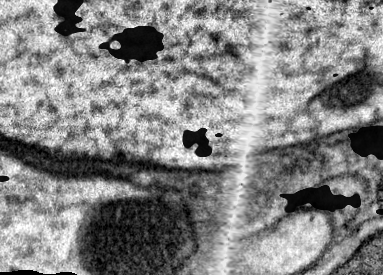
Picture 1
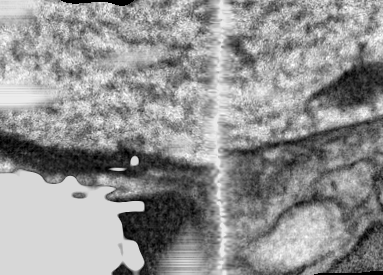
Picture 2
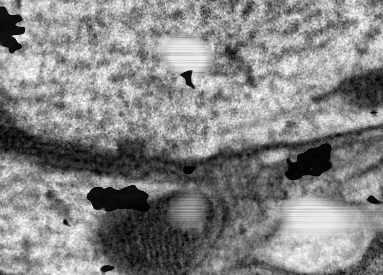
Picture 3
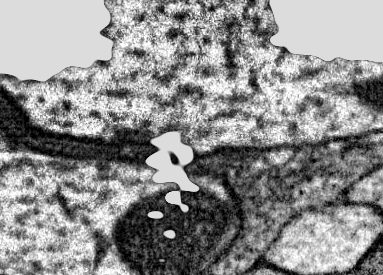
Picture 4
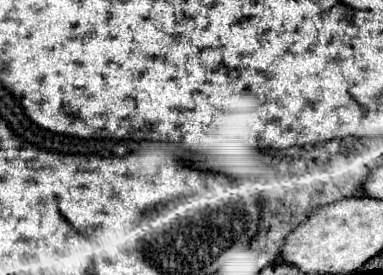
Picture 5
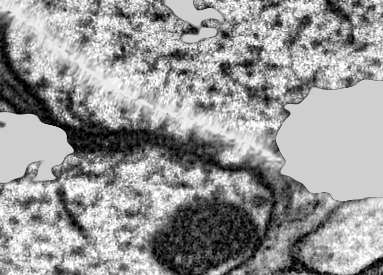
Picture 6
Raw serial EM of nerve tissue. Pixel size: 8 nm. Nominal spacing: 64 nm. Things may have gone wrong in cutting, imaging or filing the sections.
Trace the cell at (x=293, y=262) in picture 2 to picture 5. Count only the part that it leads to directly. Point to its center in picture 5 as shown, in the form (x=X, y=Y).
(x=339, y=238)

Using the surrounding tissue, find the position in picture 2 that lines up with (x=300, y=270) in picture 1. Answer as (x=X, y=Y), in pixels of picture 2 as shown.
(x=300, y=266)

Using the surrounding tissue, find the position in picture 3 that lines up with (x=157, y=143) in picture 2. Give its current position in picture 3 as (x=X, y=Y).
(x=156, y=144)

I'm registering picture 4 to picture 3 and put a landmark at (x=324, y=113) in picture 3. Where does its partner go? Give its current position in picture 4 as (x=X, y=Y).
(x=325, y=116)

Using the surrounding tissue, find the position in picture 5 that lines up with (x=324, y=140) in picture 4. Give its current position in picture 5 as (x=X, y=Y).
(x=319, y=142)

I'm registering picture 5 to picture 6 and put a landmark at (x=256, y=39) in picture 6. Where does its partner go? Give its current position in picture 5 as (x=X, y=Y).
(x=255, y=43)

